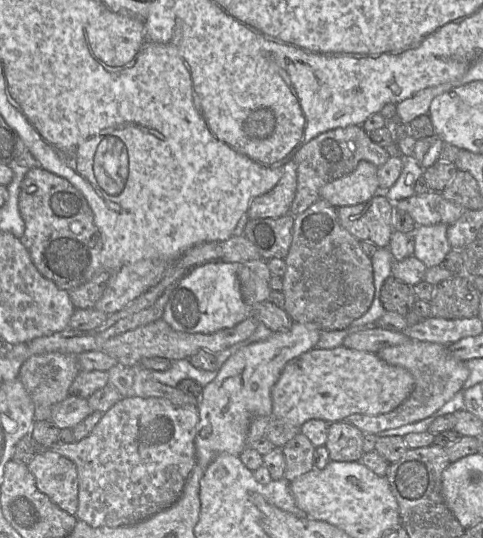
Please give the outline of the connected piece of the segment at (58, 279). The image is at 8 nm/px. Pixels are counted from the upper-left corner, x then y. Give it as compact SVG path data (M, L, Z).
M41 167L30 169L20 185L18 207L25 223L25 232L20 240L38 272L59 289L65 291L75 289L103 270L100 261L102 237L94 222L93 211L84 195L67 179Z

